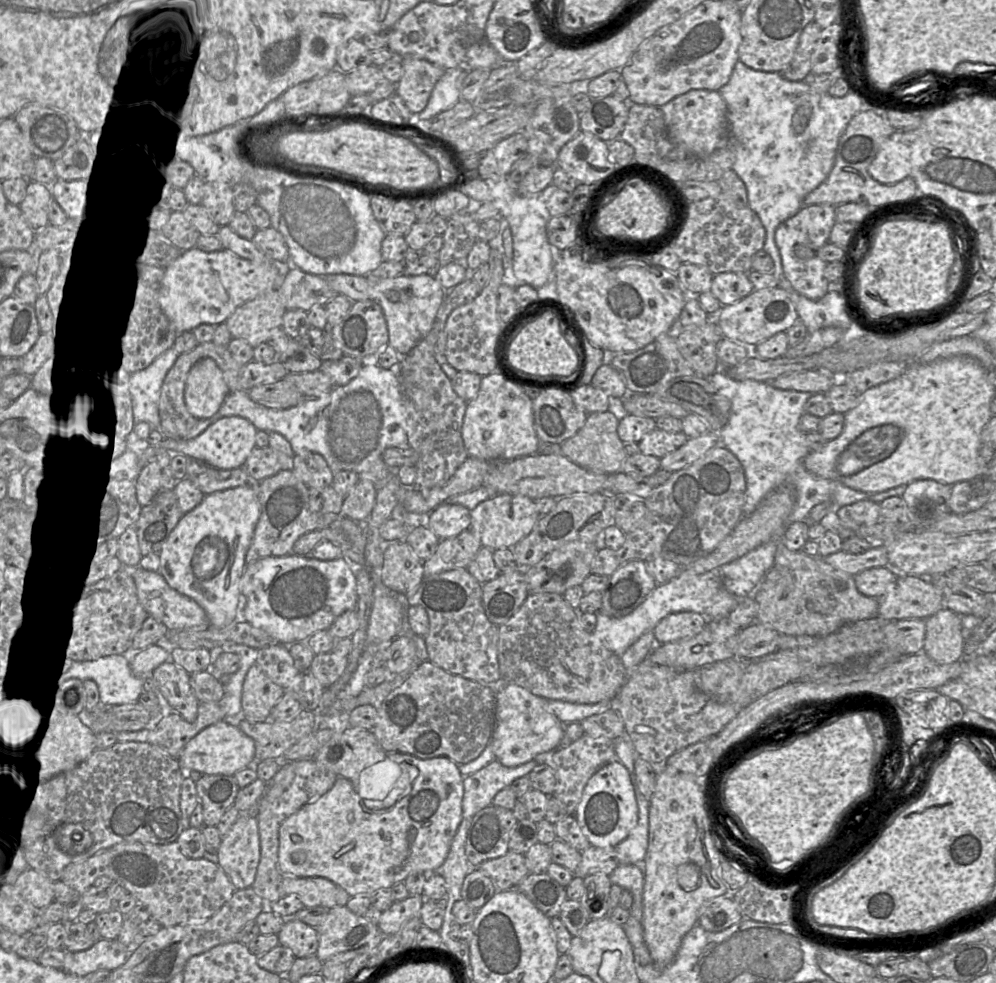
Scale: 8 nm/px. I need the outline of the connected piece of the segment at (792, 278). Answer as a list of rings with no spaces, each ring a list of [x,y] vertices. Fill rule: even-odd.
[[[829,204],[803,206],[775,230],[775,242],[780,252],[784,278],[795,292],[811,300],[821,299],[831,289],[831,284],[824,275],[826,262],[820,258],[819,250],[829,241],[835,224],[834,208]]]

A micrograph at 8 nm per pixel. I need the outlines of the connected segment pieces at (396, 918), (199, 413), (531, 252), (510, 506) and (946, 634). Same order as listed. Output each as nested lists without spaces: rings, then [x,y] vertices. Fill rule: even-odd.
[[[409,895],[404,900],[395,901],[388,909],[382,911],[377,926],[385,935],[396,934],[406,921],[419,917],[425,900],[422,895]]]
[[[202,358],[192,365],[187,374],[184,405],[193,418],[209,418],[220,409],[229,392],[216,362],[211,358]]]
[[[540,195],[535,196],[514,196],[512,199],[487,199],[499,211],[510,228],[513,239],[512,273],[515,276],[517,287],[530,285],[540,289],[553,279],[553,270],[556,263],[556,250],[550,245],[547,239],[546,226],[551,215]]]
[[[497,494],[481,502],[470,511],[470,517],[470,530],[483,547],[491,550],[510,549],[531,532],[539,518],[534,500],[510,494]]]
[[[941,609],[925,620],[922,653],[938,664],[951,664],[963,658],[966,633],[961,616]]]

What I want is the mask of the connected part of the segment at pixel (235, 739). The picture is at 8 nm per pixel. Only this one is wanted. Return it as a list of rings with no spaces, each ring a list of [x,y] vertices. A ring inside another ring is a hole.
[[[220,721],[200,731],[184,747],[177,760],[186,772],[206,775],[233,776],[236,772],[254,766],[255,743],[236,725]]]

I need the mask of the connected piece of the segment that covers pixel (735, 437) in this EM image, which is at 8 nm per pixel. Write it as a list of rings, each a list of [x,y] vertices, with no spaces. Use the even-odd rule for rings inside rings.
[[[721,369],[708,380],[730,402],[728,420],[718,431],[717,438],[718,444],[731,451],[743,467],[746,480],[744,515],[751,514],[771,491],[782,485],[790,485],[795,490],[795,504],[787,524],[805,521],[811,509],[822,502],[831,502],[836,509],[862,500],[881,503],[886,498],[902,497],[904,494],[906,486],[876,494],[859,492],[838,481],[817,477],[805,469],[803,460],[809,449],[798,422],[804,413],[806,401],[813,394],[781,390],[770,382],[735,380]]]

